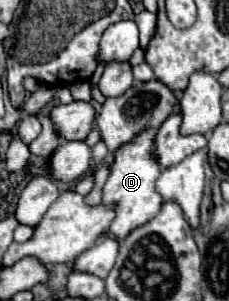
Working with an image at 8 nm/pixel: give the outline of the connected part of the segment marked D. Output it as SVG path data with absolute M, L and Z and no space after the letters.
M145 129L131 143L125 143L115 151L111 173L103 185L103 203L117 203L117 217L109 229L117 239L127 237L131 229L147 223L155 213L159 213L163 203L163 197L155 189L155 181L161 173L161 165L155 155L155 137L157 129Z

